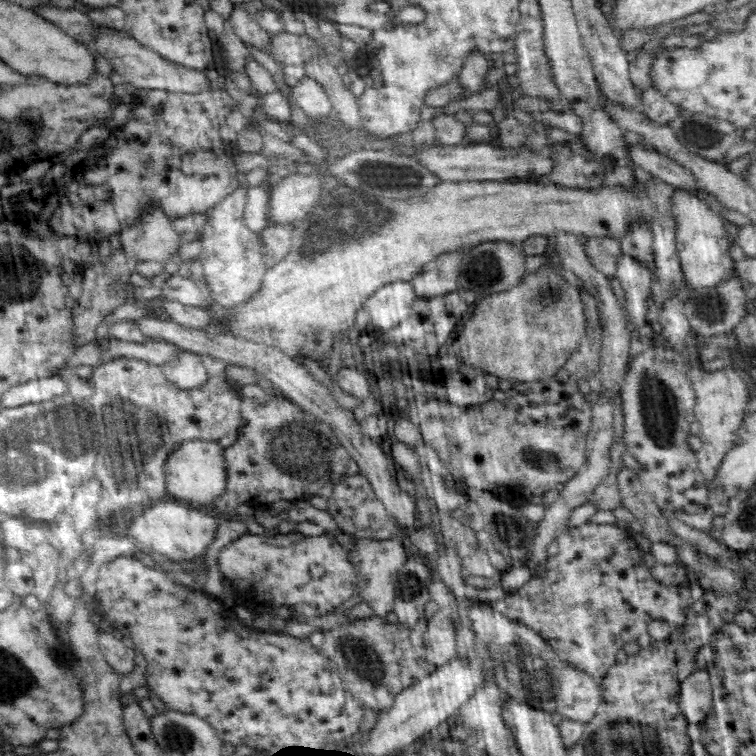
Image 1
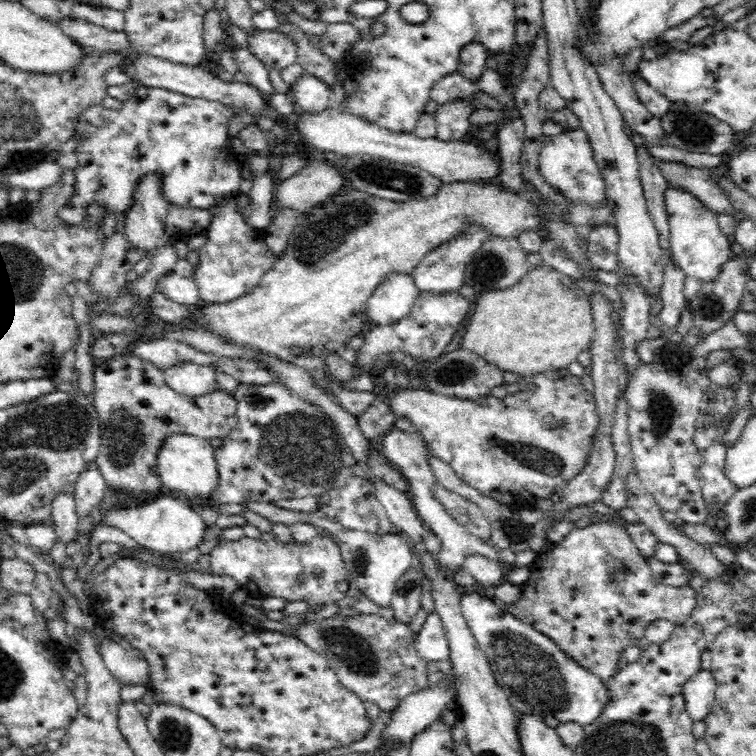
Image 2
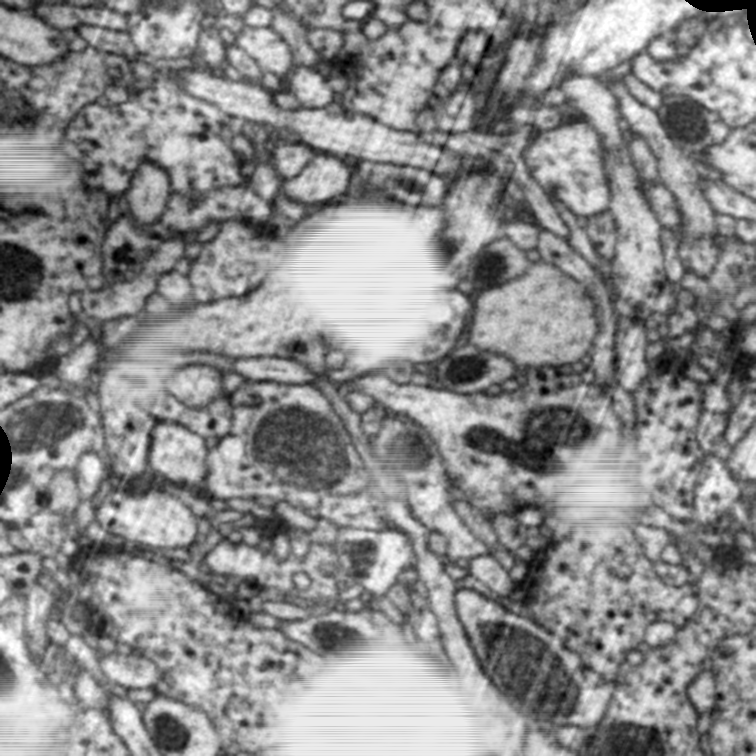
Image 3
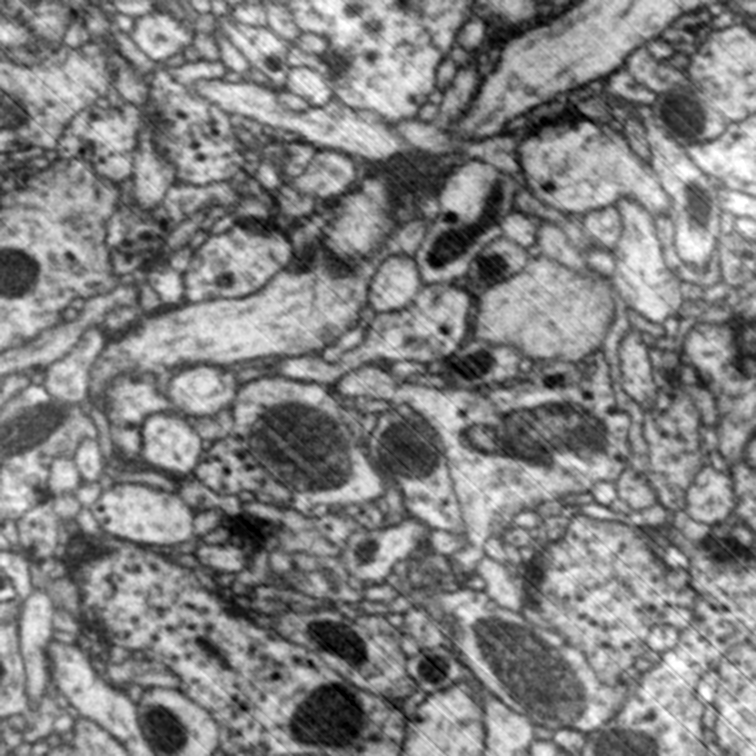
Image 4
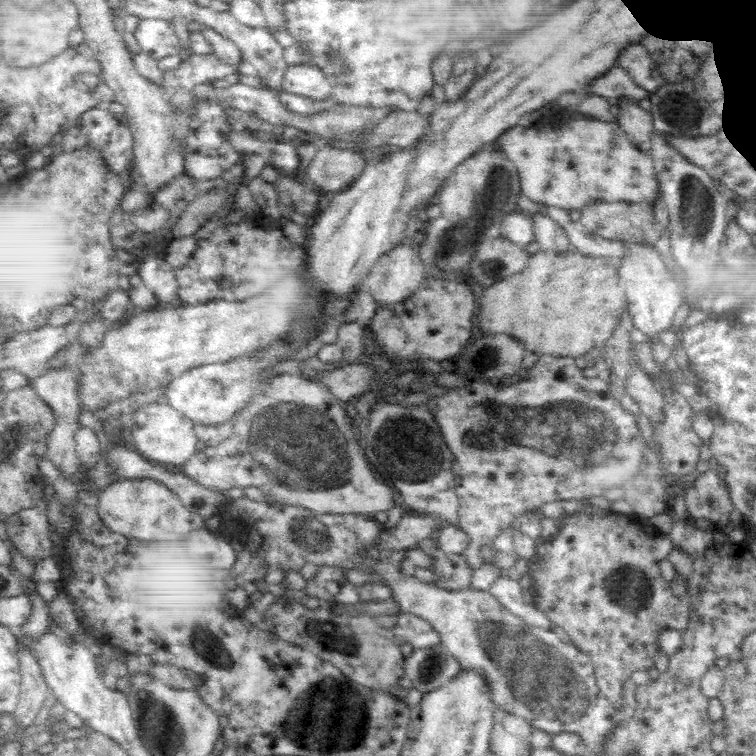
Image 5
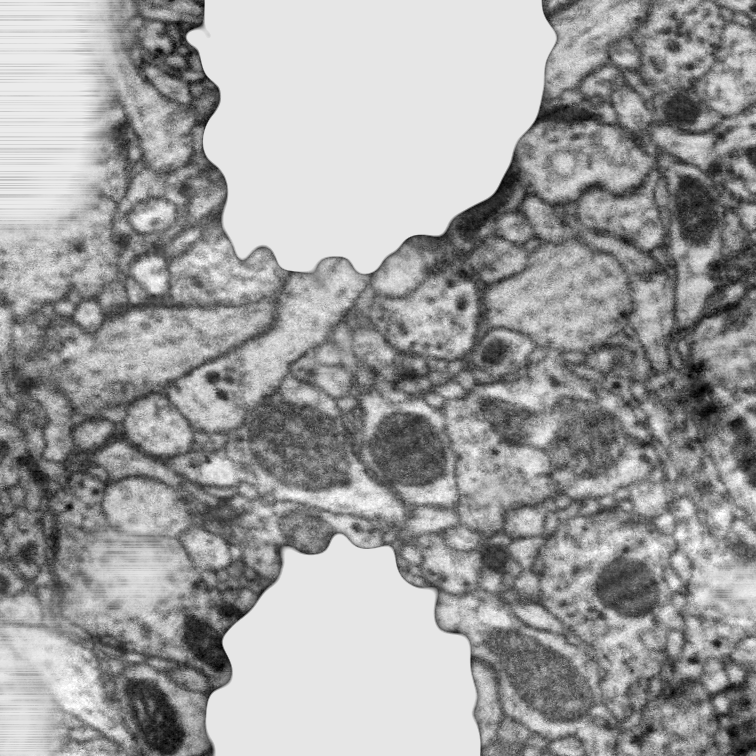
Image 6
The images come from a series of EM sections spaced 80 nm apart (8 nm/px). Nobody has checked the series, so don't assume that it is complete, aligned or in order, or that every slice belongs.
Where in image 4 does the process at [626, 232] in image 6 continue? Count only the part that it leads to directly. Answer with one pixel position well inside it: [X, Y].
[604, 228]

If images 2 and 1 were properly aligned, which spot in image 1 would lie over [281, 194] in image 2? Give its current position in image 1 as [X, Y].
[281, 194]

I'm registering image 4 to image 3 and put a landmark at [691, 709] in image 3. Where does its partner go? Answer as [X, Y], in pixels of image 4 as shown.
[691, 709]

